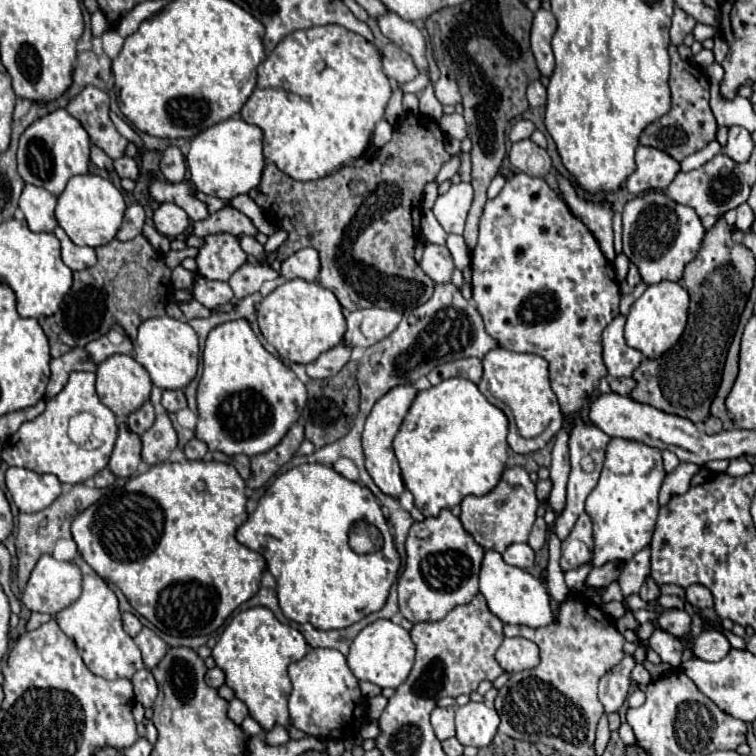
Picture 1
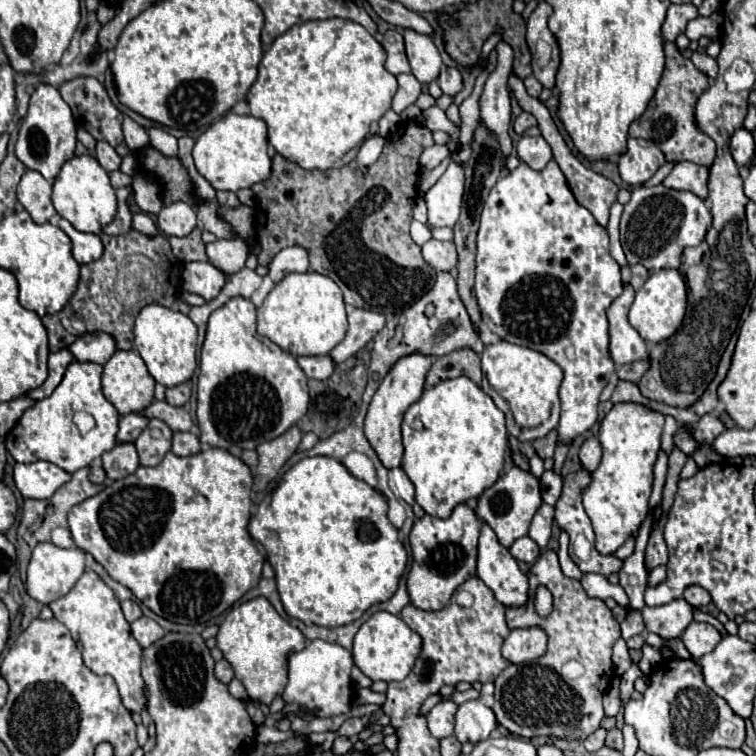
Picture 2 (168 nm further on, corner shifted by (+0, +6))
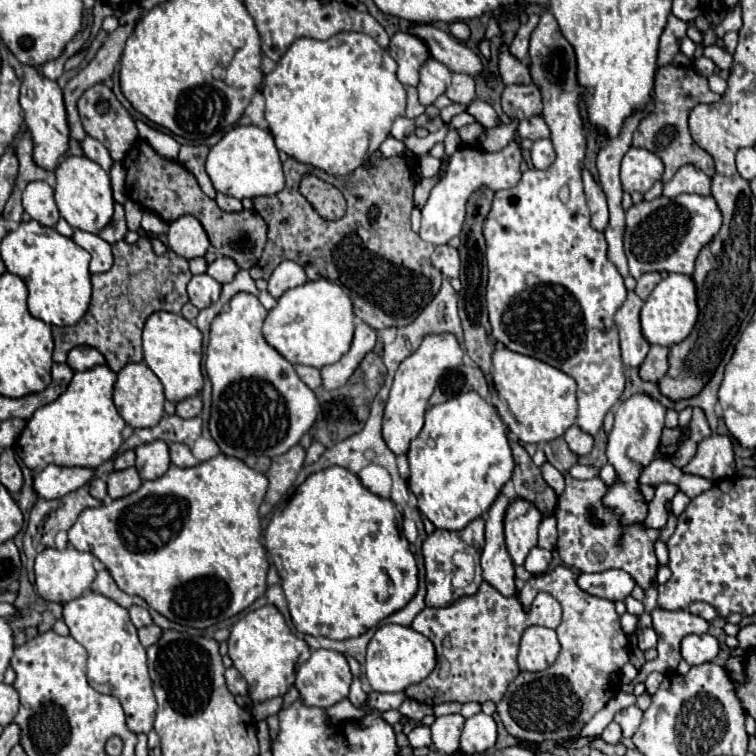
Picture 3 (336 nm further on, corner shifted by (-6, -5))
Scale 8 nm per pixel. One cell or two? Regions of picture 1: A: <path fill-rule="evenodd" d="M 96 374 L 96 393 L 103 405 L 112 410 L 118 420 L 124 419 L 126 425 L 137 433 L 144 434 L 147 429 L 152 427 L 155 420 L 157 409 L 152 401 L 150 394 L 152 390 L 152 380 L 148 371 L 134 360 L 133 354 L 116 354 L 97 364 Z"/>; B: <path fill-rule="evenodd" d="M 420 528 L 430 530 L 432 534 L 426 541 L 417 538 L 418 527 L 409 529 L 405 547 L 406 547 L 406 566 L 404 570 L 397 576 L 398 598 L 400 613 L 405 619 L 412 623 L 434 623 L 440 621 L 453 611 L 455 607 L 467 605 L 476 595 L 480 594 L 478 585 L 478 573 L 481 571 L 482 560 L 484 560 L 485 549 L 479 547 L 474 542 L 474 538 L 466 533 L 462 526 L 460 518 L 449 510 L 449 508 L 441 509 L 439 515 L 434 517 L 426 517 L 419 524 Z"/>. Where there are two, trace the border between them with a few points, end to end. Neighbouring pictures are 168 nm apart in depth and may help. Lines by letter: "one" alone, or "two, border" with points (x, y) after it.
A: two, border (149, 400), (146, 400), (124, 419)
B: one

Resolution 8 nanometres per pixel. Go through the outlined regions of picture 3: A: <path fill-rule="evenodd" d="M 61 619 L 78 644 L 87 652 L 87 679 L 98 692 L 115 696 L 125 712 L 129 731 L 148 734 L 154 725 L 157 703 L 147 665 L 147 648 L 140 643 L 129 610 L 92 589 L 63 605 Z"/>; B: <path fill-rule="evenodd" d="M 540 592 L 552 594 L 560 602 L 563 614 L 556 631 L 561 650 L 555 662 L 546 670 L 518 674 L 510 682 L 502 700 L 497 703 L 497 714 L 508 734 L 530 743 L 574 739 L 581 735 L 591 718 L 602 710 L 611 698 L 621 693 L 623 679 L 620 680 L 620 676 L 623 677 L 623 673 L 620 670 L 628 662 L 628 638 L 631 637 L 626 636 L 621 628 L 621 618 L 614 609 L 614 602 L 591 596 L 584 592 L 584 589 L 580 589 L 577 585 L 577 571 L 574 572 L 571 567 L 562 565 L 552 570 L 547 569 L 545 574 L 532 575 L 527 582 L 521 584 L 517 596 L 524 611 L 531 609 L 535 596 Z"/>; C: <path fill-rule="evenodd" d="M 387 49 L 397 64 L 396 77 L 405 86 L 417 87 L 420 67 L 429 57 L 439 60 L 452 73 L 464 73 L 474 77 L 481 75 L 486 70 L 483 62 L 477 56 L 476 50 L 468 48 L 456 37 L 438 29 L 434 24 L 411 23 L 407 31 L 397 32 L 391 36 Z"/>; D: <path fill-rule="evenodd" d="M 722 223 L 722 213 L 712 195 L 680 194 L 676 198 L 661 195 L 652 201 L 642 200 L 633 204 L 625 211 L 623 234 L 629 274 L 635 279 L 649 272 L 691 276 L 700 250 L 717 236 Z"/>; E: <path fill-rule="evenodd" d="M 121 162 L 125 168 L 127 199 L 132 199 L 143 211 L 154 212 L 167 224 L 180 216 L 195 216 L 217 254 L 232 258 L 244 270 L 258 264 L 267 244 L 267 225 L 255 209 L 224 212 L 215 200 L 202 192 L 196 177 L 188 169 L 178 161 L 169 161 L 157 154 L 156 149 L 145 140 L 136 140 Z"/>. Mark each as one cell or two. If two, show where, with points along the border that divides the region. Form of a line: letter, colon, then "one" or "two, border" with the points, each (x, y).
A: one
B: one
C: two, border (407, 32), (416, 35), (423, 42), (430, 56)
D: one
E: one

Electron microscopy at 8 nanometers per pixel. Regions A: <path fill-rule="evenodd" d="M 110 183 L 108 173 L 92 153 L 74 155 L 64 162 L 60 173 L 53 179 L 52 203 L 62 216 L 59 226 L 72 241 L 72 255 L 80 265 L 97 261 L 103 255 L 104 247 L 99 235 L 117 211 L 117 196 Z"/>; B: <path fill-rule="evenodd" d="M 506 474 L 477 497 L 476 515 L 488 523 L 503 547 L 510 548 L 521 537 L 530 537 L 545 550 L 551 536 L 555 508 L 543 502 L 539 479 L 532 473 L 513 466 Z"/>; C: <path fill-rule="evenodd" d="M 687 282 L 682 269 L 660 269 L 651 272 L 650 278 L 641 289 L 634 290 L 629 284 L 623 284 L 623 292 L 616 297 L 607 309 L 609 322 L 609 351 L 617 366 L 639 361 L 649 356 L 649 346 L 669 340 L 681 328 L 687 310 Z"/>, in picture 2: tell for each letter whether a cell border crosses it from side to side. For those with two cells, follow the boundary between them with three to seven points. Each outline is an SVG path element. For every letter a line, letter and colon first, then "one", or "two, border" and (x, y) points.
A: two, border (62, 218), (65, 218), (78, 230), (94, 232), (98, 235)
B: two, border (543, 502), (531, 518), (527, 536)
C: two, border (635, 290), (634, 298), (628, 309), (627, 318), (631, 326), (649, 345)

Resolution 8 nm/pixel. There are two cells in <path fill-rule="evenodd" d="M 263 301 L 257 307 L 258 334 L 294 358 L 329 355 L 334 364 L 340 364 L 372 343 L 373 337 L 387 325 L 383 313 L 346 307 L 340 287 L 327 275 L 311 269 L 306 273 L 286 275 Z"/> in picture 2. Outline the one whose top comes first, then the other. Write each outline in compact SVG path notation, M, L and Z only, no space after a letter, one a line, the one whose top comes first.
M309 270L290 273L267 294L257 307L256 329L294 358L329 355L348 331L347 310L343 293L327 275Z
M353 306L346 307L346 310L348 331L342 342L338 343L329 353L334 364L340 364L347 361L349 357L353 357L357 351L372 343L373 337L387 325L387 317L383 313Z

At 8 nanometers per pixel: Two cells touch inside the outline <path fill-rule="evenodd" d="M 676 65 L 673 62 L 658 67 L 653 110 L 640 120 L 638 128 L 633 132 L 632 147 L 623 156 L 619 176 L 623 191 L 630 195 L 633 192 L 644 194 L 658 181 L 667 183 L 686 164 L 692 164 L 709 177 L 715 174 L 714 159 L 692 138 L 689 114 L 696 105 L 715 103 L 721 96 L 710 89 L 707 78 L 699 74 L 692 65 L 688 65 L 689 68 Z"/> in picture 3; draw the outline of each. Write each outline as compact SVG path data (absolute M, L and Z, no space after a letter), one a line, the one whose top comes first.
M673 62L658 67L653 92L653 110L640 120L632 139L632 146L649 150L662 160L665 166L662 183L671 180L678 169L686 164L692 164L709 177L715 174L714 159L692 138L689 131L689 114L696 105L715 103L721 96L710 89L707 78L699 74L692 65L688 65L689 68L676 65L677 63Z
M632 146L623 156L619 173L623 191L644 194L661 181L665 170L659 156L644 148Z

